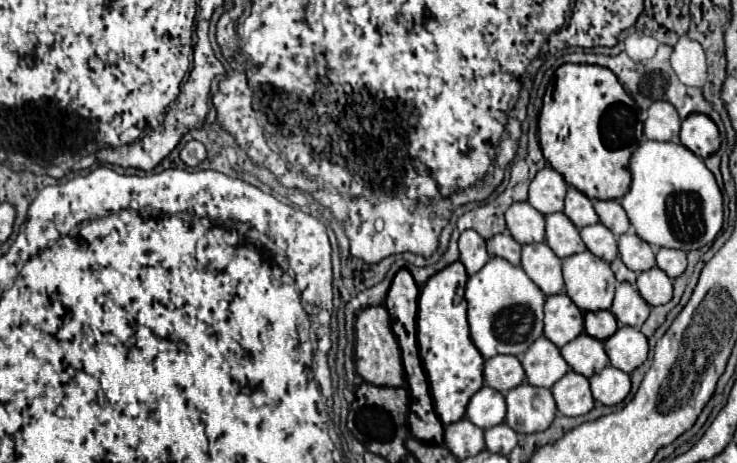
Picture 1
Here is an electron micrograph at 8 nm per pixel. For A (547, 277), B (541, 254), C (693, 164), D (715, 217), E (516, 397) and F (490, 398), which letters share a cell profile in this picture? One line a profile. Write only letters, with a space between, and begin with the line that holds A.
A B
C D
E
F

